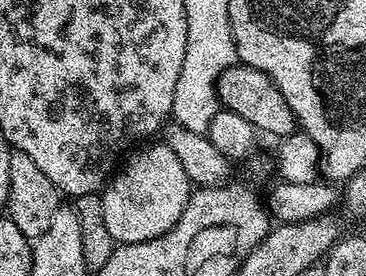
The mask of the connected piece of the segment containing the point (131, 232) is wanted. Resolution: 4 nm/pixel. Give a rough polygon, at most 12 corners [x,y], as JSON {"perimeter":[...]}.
{"perimeter":[[142,145],[108,179],[114,243],[170,230],[191,193],[169,146]]}

